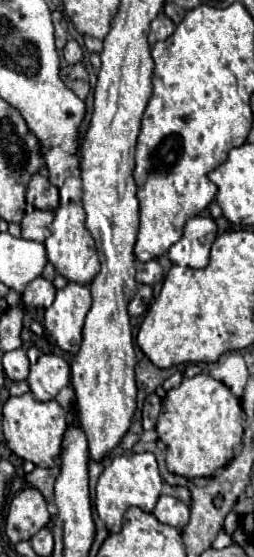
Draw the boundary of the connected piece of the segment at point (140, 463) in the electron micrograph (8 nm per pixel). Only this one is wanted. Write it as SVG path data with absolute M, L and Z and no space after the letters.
M153 452L121 454L121 456L115 456L113 460L109 460L103 474L99 476L95 508L97 508L99 518L107 526L107 530L119 532L125 510L131 508L131 506L137 506L145 512L153 512L157 498L161 496L161 490L163 490L163 482L161 482L157 460L153 456Z

